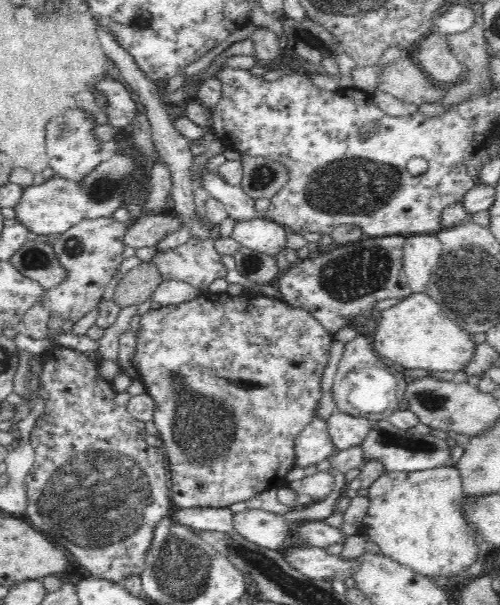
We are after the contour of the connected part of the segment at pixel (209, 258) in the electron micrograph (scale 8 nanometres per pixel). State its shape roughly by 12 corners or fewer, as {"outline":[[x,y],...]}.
{"outline":[[212,243],[157,252],[163,281],[207,289],[228,270]]}

